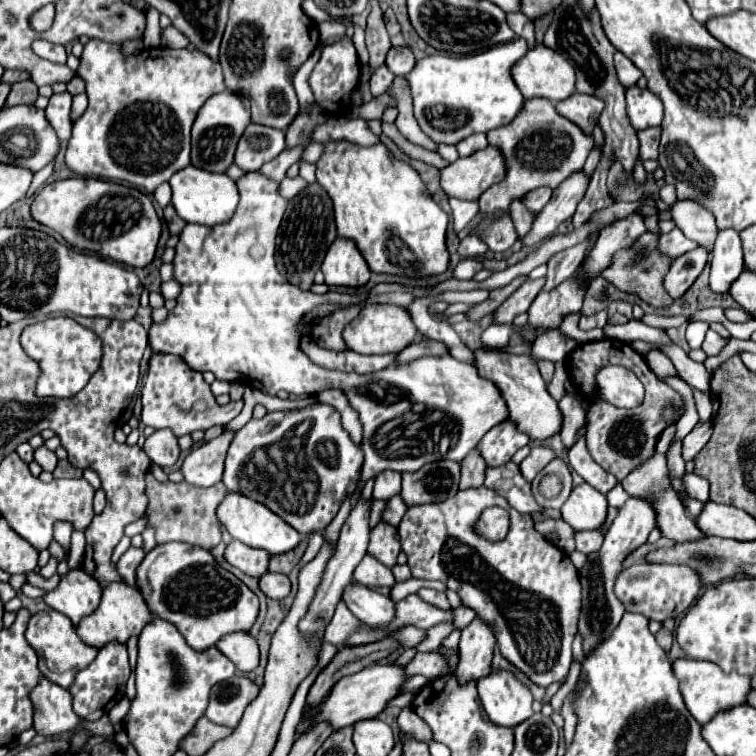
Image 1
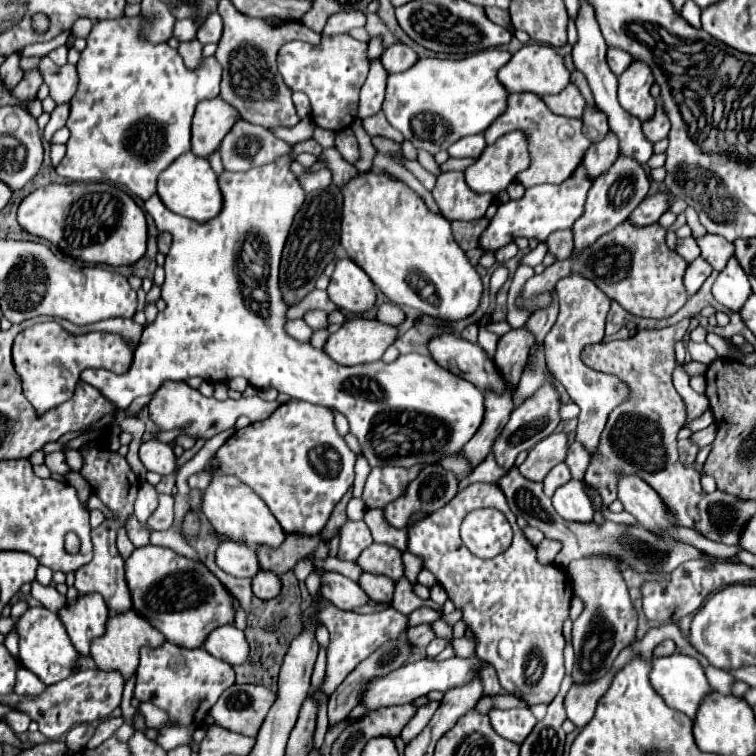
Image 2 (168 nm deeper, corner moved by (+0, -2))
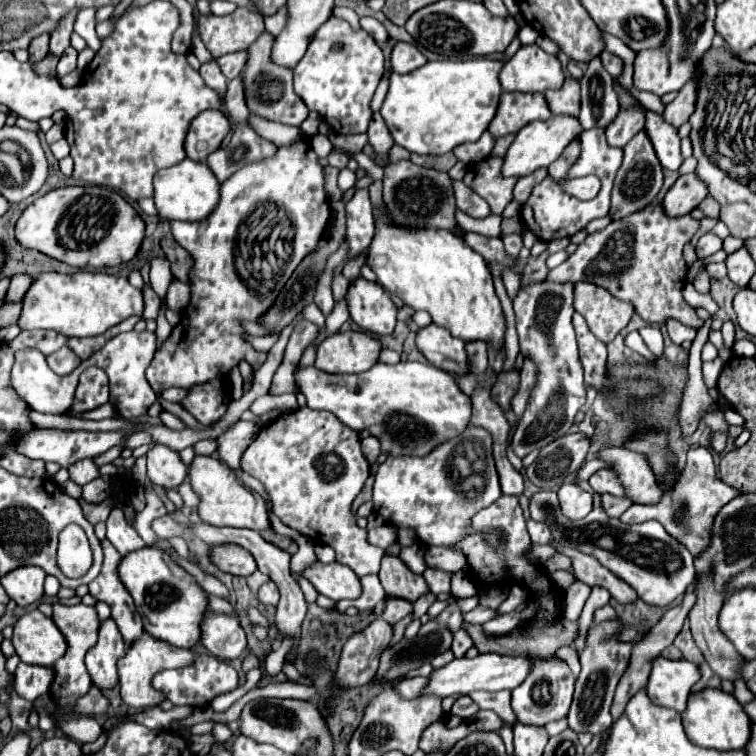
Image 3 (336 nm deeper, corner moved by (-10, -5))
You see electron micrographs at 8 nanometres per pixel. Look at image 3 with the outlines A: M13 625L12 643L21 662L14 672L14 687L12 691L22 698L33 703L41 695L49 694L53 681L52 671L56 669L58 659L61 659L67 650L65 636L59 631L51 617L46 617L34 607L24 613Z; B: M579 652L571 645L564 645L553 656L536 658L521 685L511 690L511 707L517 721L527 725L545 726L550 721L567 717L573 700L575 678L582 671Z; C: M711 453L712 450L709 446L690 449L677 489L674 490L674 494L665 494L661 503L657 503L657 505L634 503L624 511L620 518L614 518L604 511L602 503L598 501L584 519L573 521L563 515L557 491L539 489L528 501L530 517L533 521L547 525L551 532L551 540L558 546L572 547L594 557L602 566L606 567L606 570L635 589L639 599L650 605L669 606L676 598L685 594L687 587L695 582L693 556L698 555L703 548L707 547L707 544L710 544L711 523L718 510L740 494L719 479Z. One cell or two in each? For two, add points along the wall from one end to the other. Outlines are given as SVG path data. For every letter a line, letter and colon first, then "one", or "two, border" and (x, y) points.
A: two, border (21, 662), (45, 666), (51, 671)
B: two, border (555, 655), (559, 656), (566, 663), (575, 677)
C: two, border (618, 518), (629, 523), (655, 519), (693, 555)

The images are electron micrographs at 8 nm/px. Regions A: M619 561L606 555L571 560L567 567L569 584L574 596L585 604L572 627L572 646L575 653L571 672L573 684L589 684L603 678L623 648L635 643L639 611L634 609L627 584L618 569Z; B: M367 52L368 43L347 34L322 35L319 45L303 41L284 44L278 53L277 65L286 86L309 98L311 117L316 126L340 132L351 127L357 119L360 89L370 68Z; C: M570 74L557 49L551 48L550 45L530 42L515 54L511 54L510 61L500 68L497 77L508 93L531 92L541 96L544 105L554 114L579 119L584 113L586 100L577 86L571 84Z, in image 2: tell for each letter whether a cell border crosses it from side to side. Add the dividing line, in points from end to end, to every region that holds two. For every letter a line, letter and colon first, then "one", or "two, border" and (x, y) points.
A: one
B: one
C: two, border (570, 84), (561, 91), (541, 96)

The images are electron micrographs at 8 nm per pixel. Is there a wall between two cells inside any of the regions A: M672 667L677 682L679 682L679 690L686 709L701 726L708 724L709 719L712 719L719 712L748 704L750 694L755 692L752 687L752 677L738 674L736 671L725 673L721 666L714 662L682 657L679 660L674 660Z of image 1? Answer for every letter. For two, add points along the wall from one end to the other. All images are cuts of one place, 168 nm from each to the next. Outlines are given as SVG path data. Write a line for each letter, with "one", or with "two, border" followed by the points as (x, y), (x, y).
A: one

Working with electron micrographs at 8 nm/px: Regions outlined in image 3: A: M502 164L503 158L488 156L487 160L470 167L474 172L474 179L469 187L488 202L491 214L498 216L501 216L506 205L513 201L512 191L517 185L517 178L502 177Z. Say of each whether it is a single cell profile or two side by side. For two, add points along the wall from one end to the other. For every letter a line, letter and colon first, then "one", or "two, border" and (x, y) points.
A: one

